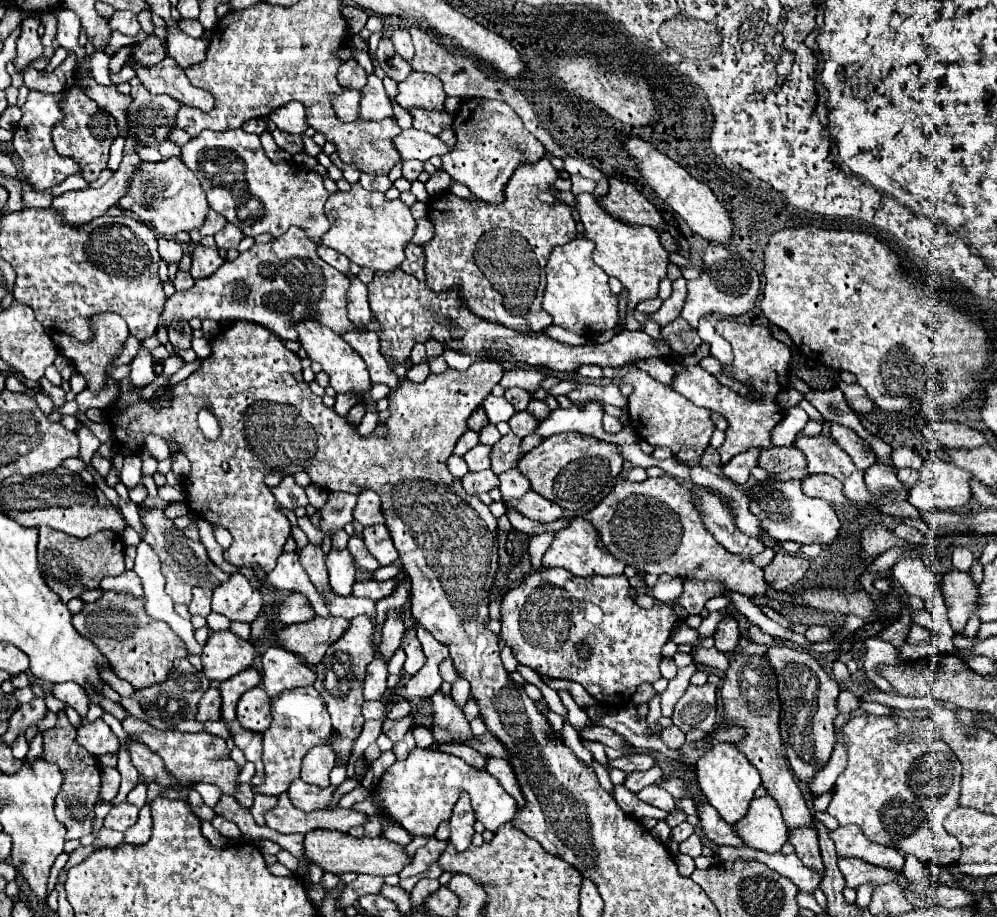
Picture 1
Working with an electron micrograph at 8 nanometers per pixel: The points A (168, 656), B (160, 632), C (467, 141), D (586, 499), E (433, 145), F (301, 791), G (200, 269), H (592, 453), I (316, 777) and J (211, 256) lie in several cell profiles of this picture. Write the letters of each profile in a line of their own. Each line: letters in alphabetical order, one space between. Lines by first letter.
A B
C
D H
E
F
G J
I

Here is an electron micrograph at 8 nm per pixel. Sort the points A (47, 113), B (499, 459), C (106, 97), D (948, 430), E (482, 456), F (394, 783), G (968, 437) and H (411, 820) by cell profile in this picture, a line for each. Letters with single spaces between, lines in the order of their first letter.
A
B
C
D G
E
F H

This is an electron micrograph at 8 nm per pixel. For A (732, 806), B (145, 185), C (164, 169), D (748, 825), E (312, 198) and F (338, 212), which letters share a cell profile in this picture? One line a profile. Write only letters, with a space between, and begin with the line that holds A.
A
B C
D
E
F

